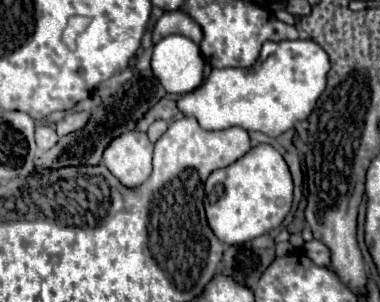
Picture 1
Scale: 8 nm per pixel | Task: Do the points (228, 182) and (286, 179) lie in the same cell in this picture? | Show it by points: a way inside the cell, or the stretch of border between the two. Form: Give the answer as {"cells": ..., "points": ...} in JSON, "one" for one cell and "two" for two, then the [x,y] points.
{"cells":"one","points":[[236,178],[268,193]]}

